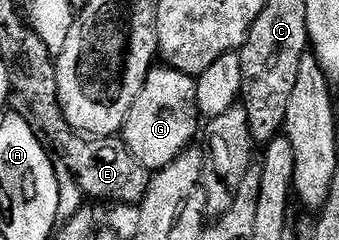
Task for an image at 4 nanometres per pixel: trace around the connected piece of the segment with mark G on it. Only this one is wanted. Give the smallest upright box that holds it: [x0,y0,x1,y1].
[122,65,198,172]

